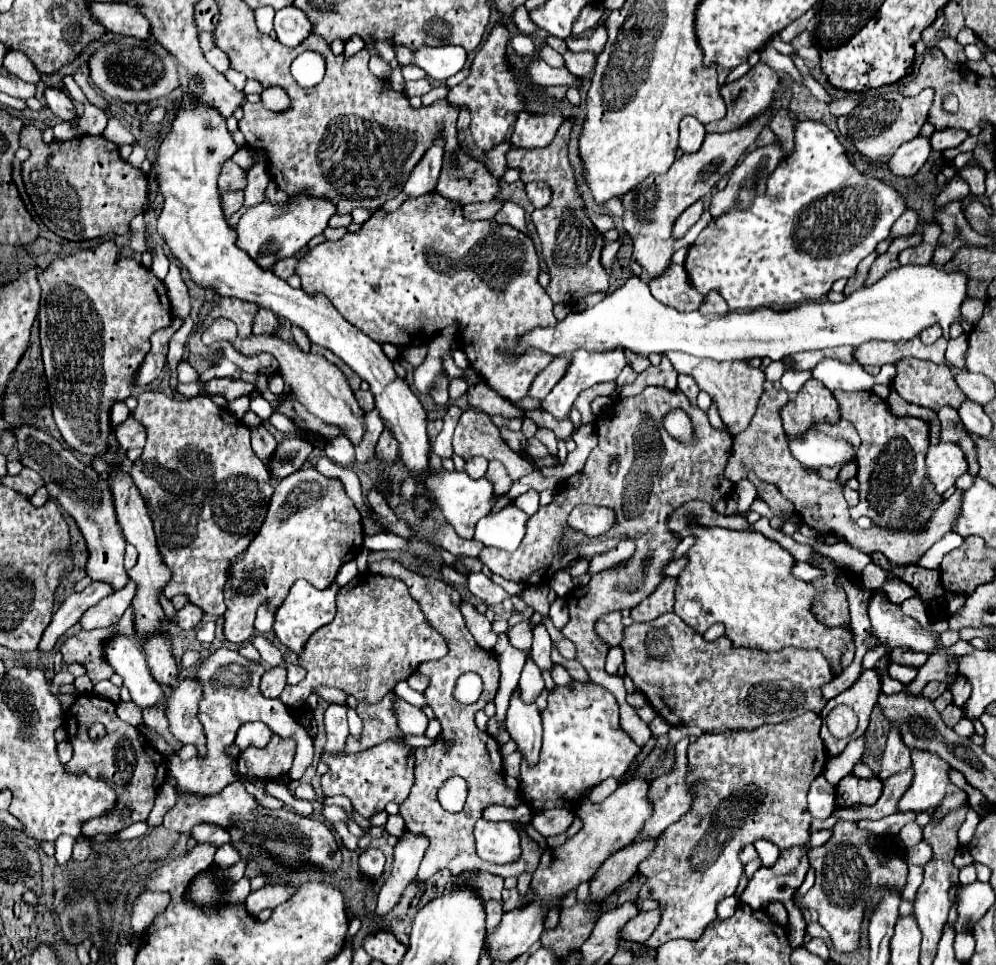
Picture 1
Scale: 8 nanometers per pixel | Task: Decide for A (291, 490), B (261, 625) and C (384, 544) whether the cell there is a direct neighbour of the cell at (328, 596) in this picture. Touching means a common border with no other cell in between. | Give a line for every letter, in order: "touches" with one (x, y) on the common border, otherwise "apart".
A: touches (307, 582)
B: touches (273, 623)
C: apart

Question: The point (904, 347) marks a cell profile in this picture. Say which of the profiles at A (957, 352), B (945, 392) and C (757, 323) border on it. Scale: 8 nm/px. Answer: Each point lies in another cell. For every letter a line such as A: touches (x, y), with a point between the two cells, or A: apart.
A: touches (945, 351)
B: touches (920, 358)
C: touches (886, 341)

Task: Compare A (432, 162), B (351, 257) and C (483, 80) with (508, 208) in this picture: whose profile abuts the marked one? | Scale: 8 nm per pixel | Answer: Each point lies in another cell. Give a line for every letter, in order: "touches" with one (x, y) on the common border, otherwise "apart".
A: apart
B: touches (513, 227)
C: apart

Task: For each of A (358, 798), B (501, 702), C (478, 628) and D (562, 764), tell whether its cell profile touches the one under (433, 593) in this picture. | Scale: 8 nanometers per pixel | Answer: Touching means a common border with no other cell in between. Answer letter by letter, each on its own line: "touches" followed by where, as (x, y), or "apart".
A: touches (414, 777)
B: touches (499, 674)
C: touches (469, 630)
D: touches (521, 795)

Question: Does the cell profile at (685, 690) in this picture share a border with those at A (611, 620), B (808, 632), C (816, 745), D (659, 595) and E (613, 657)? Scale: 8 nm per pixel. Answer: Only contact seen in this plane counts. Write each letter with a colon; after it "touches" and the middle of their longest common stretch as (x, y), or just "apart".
A: touches (623, 636)
B: touches (783, 648)
C: touches (738, 728)
D: touches (654, 618)
E: touches (623, 659)

